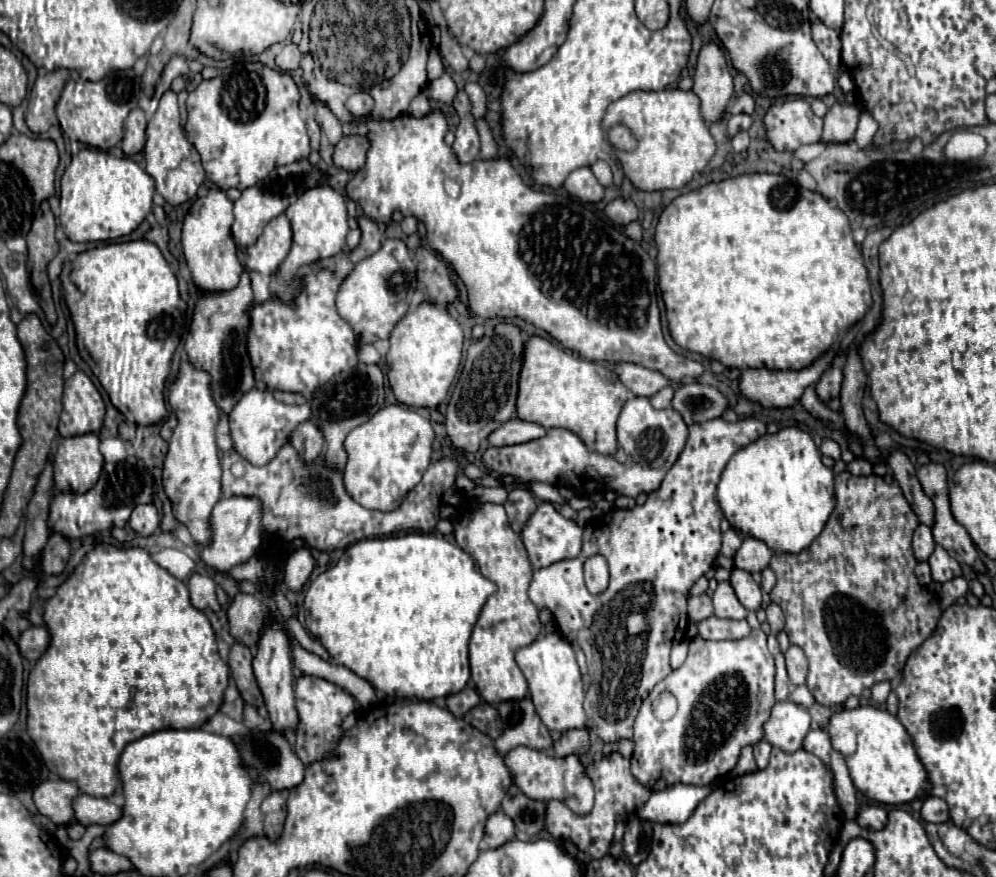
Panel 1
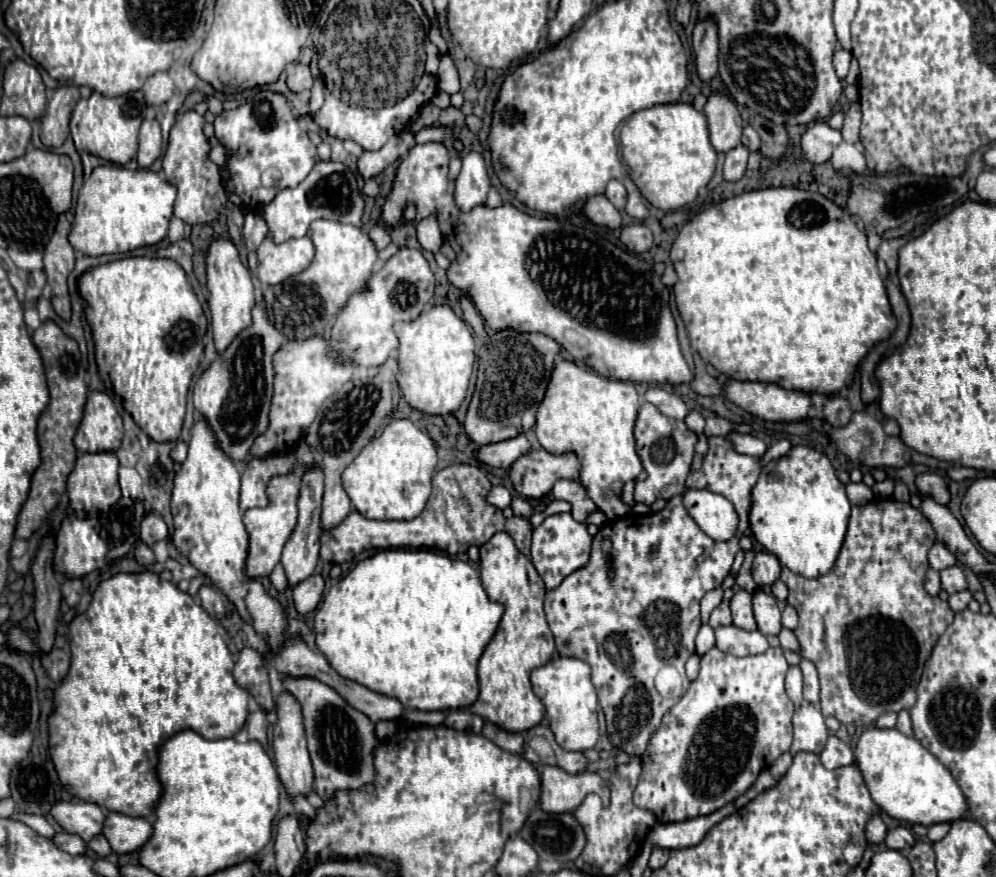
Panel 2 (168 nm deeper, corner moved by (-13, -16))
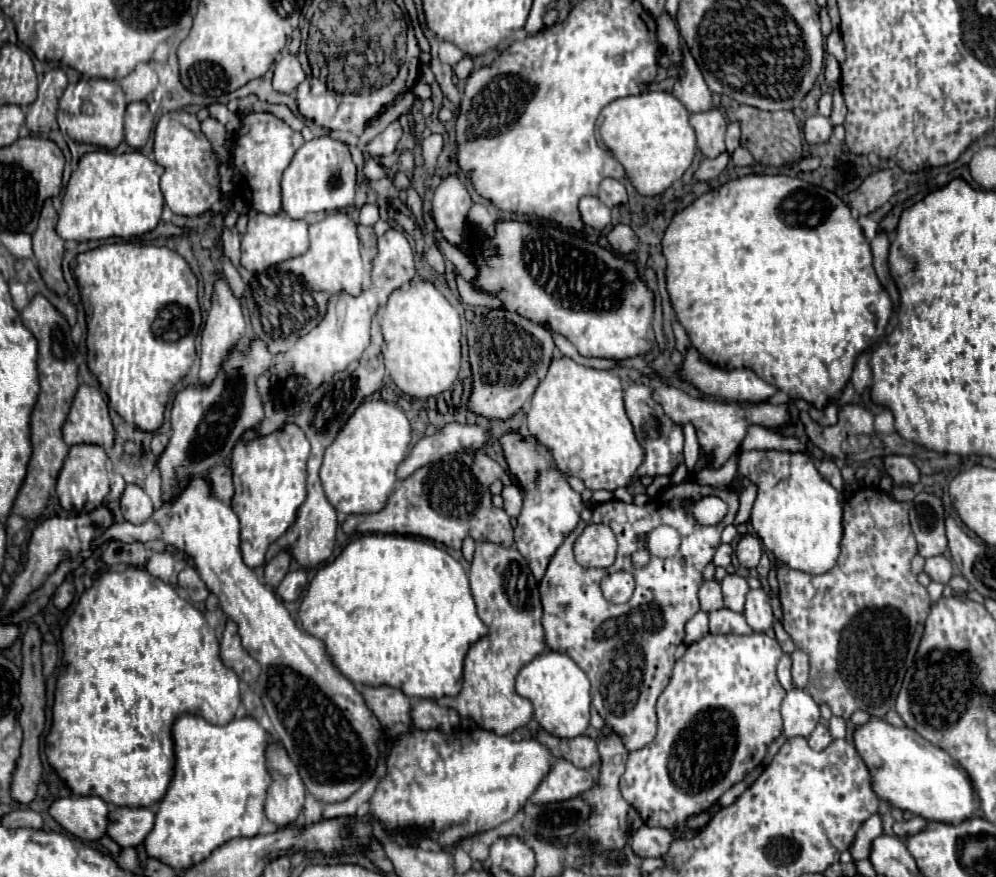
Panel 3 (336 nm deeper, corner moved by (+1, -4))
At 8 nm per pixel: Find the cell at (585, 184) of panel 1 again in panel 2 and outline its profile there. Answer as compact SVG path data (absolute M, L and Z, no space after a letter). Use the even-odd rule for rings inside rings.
M592 196L584 204L584 214L598 226L608 226L608 228L620 228L622 216L620 212L610 204L606 196Z

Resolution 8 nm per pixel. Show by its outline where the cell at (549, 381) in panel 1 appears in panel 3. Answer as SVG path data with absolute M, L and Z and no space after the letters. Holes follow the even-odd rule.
M570 358L552 360L546 378L538 384L534 398L528 410L528 430L530 434L544 444L556 468L566 476L576 476L584 480L586 488L590 490L616 490L620 486L630 486L638 466L644 460L644 448L636 440L634 428L626 416L624 402L622 402L622 384L620 378L610 370L596 370L582 364L576 364Z

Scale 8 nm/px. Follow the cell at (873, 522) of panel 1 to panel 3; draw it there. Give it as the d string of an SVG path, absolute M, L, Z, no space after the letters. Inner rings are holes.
M862 488L844 504L842 554L832 570L812 576L780 562L776 564L784 630L792 636L796 648L810 658L810 680L806 690L816 704L830 706L832 714L844 720L856 710L864 710L872 718L884 718L886 712L894 708L898 688L906 670L914 664L924 620L930 612L930 596L910 572L910 560L916 556L918 544L910 530L908 510L908 502L898 502L882 490Z

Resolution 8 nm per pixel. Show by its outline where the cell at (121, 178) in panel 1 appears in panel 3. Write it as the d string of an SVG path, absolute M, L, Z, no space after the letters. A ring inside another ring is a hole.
M98 150L84 154L76 172L64 190L62 210L56 232L64 240L104 240L132 238L156 228L162 216L164 198L160 192L160 176L164 168L138 150L115 154Z

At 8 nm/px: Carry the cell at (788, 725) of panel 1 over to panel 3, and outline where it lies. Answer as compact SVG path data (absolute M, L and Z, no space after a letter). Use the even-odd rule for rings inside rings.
M792 688L782 702L782 720L784 734L788 738L792 736L808 738L810 732L820 722L820 708L806 690Z

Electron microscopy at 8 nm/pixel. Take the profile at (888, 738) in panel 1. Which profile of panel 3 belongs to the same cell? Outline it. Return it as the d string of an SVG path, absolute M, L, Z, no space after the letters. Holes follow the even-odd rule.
M876 718L856 728L854 744L870 768L876 794L892 806L942 824L960 824L978 816L980 808L966 770L948 752L930 744L912 728L896 728Z

